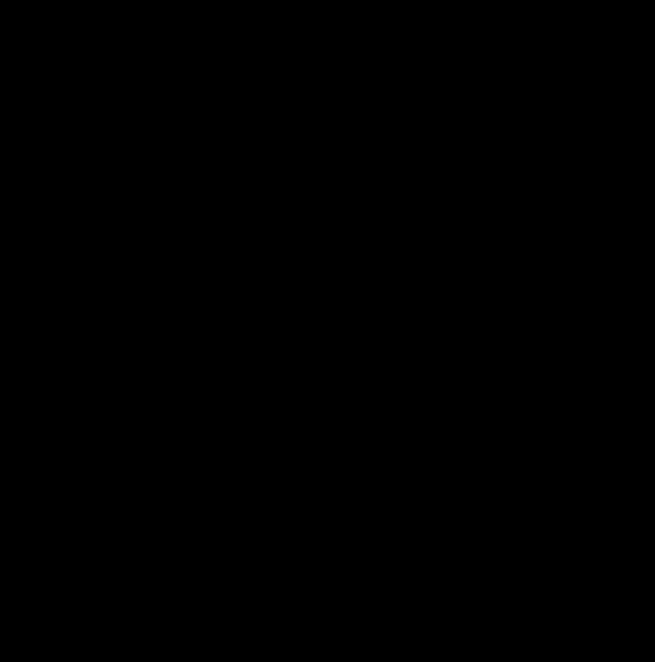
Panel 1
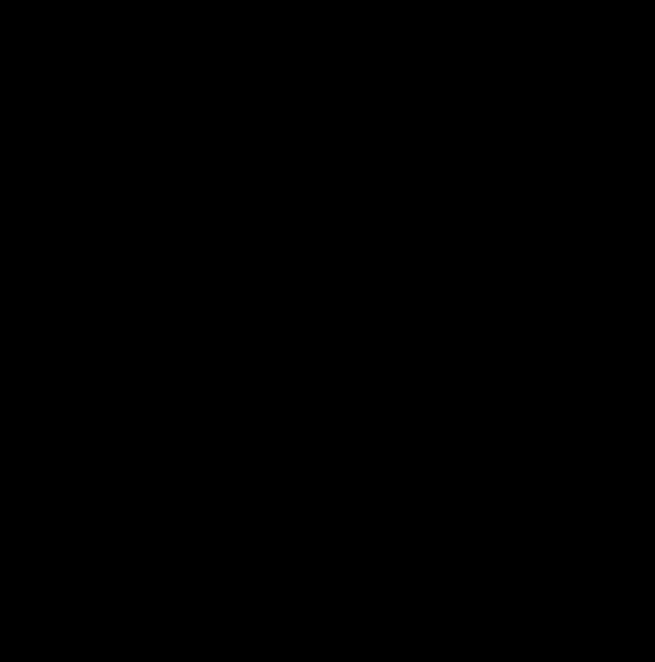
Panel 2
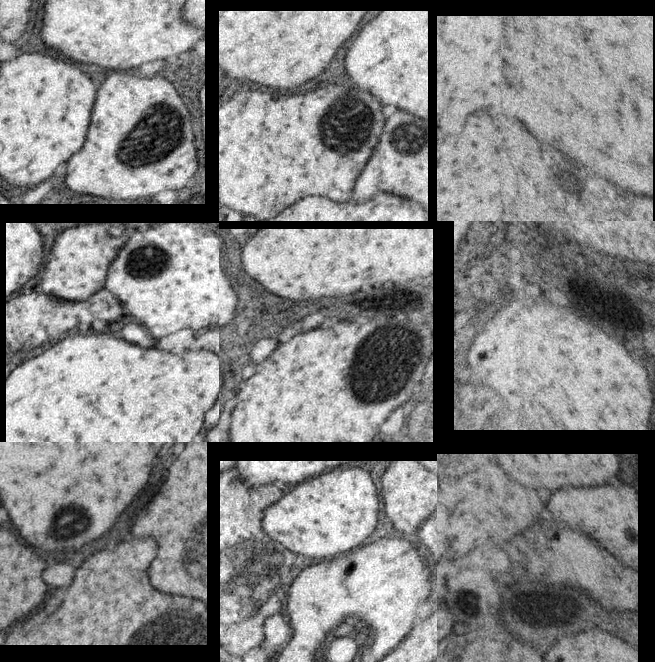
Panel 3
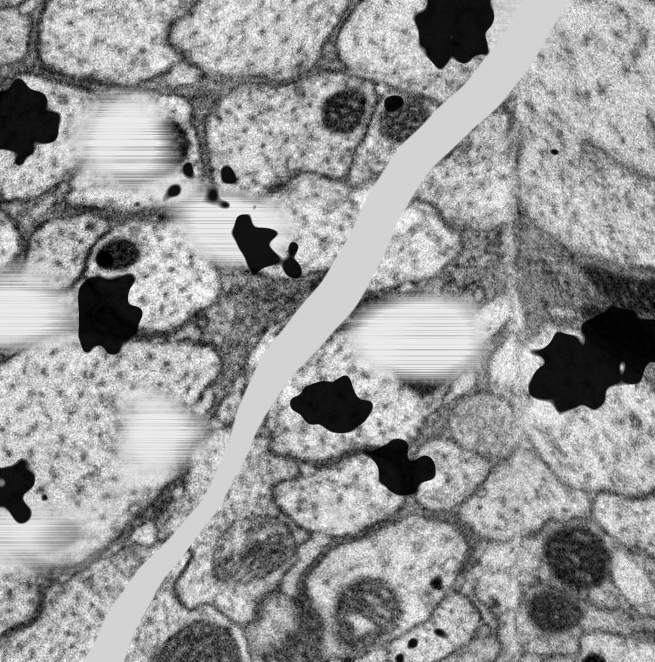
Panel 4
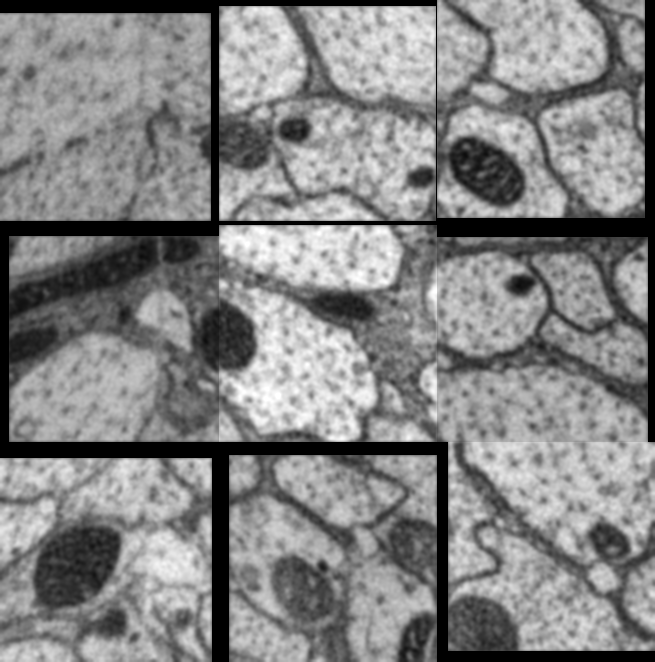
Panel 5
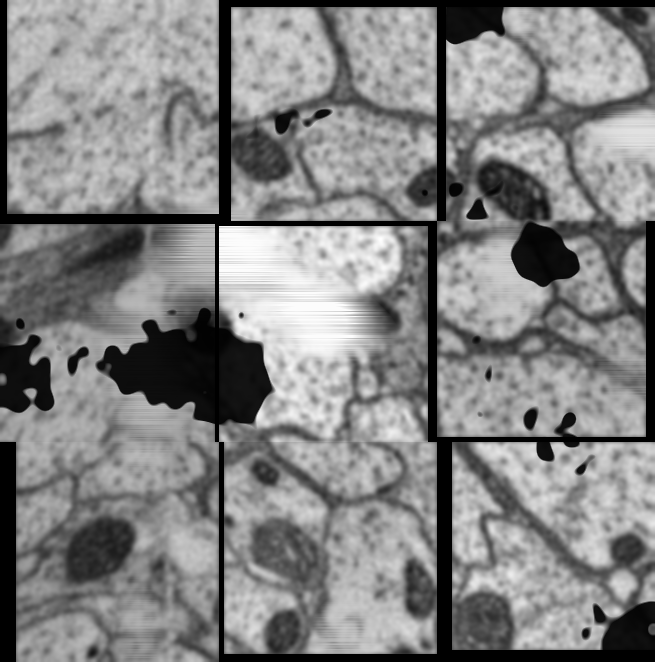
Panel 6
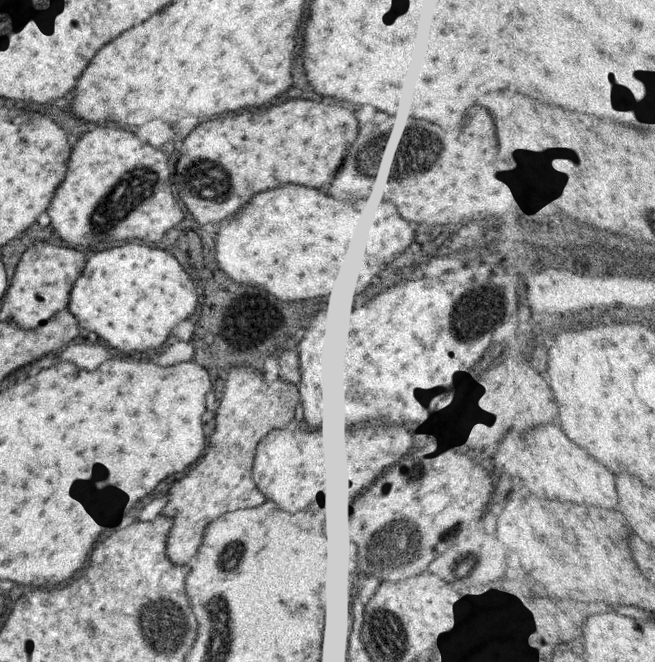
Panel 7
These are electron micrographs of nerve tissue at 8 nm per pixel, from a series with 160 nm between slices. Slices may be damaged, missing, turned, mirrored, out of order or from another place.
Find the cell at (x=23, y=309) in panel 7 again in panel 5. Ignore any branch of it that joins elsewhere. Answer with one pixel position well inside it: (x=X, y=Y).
(x=576, y=287)

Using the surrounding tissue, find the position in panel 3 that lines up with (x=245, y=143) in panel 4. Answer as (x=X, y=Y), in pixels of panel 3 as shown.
(x=248, y=163)

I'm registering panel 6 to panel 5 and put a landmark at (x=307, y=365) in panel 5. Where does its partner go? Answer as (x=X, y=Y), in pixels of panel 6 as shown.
(x=298, y=367)

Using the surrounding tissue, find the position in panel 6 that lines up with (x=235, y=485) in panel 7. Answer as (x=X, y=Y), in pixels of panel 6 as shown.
(x=419, y=477)

